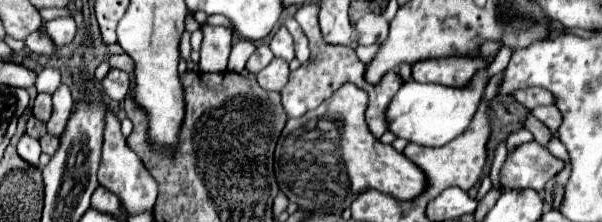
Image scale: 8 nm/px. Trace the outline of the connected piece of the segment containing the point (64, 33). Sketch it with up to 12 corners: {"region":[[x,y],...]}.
{"region":[[71,16],[45,24],[45,32],[57,46],[73,40],[77,24]]}

